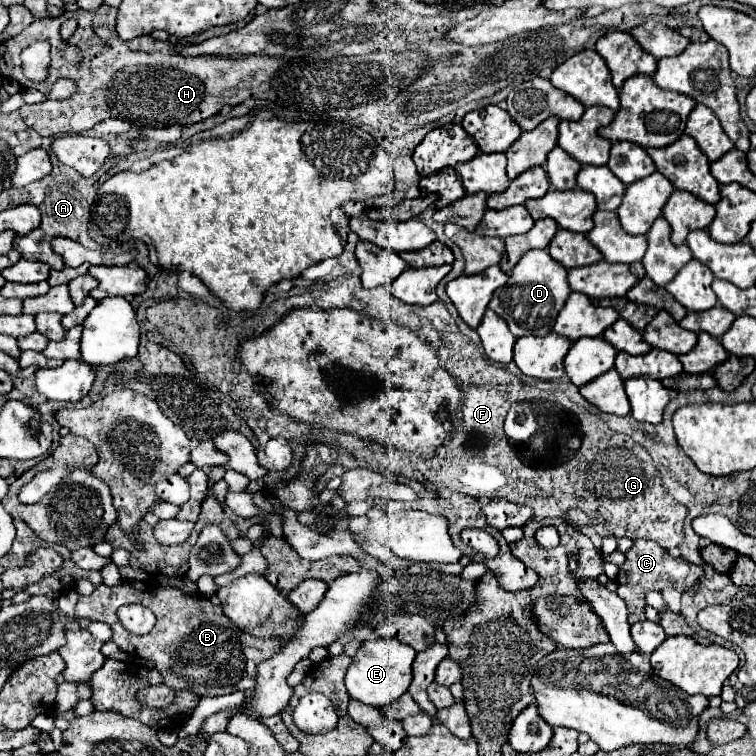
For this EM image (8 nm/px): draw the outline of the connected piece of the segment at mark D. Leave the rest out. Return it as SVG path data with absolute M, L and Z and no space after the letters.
M532 249L514 265L508 283L494 293L488 307L508 323L514 337L548 335L570 293L572 289L568 285L568 271L556 263L548 251Z

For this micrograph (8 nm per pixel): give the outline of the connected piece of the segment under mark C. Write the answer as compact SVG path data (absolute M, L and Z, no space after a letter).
M636 539L634 545L624 553L626 561L618 571L618 595L626 601L628 607L628 621L630 625L646 619L644 617L644 595L650 589L666 589L666 587L676 587L680 591L688 591L696 585L696 581L702 577L702 567L688 563L684 559L674 559L668 555L666 549L662 549L658 543L654 541L646 541L646 539Z

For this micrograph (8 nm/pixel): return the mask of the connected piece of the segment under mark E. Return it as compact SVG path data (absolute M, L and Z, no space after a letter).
M376 637L372 641L364 641L346 671L348 695L374 707L390 705L402 693L408 691L412 681L414 657L416 657L416 651L410 645L398 641L396 637Z

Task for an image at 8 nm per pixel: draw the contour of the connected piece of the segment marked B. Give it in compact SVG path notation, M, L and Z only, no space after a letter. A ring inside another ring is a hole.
M122 581L116 587L98 585L92 595L80 597L76 603L76 617L102 621L112 629L112 641L124 653L132 653L144 659L154 659L156 669L164 675L164 685L150 687L148 695L136 695L136 701L150 709L168 707L168 693L176 689L190 689L198 697L226 695L234 691L248 691L256 685L258 663L270 659L282 649L278 639L258 639L246 631L240 631L226 619L222 607L210 603L210 599L186 595L174 587L146 587L140 581ZM126 603L142 603L156 615L156 625L148 635L132 635L118 621L118 607Z

